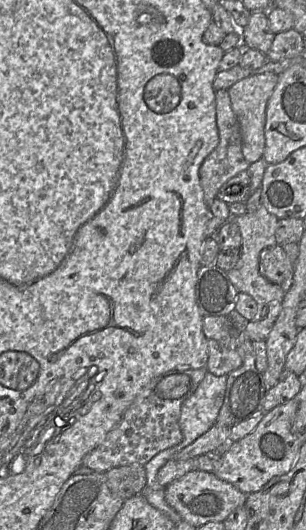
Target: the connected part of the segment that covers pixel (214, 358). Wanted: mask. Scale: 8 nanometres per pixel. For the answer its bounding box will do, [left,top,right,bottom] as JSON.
[203,316,242,375]

